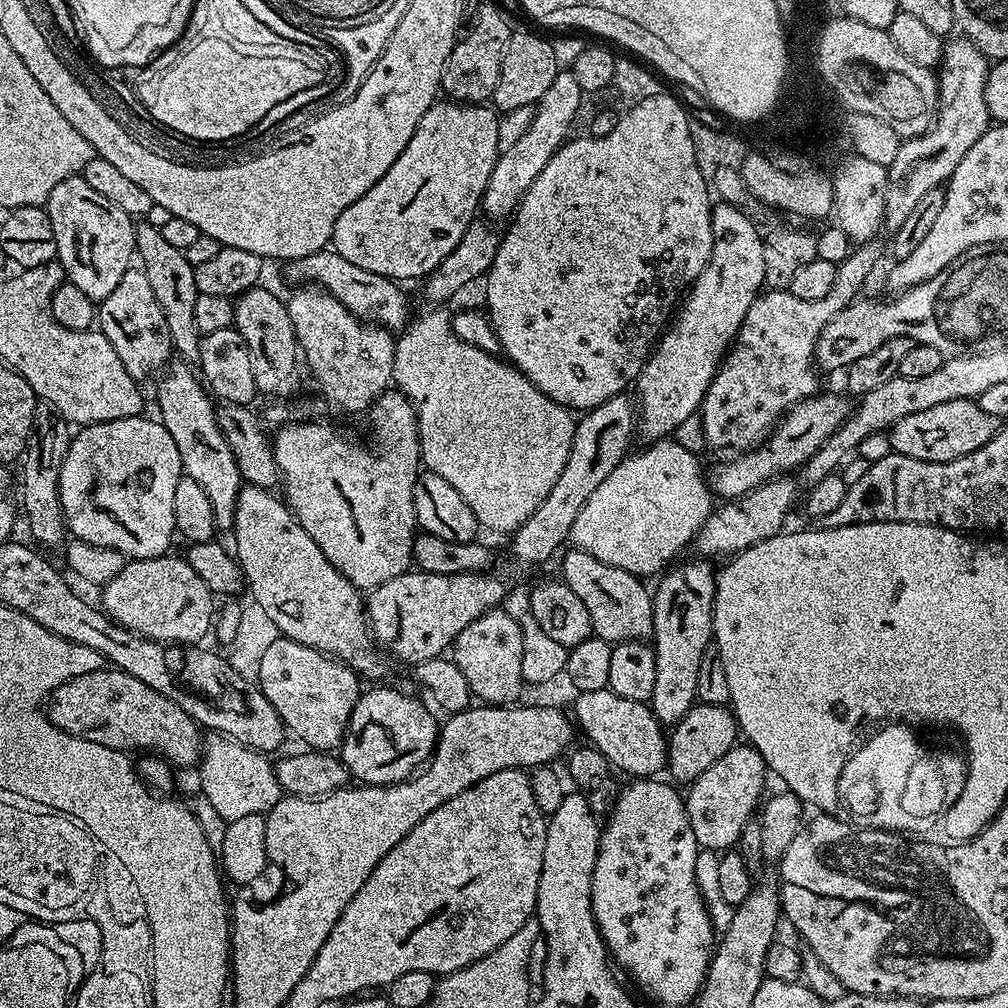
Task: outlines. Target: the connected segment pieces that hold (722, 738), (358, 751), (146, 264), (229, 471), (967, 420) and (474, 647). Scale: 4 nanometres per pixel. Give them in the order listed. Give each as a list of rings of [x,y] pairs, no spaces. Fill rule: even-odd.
[[[693,704],[682,719],[671,729],[668,741],[667,771],[672,771],[671,779],[691,782],[697,780],[705,770],[710,770],[722,754],[726,754],[738,743],[738,725],[731,707],[722,704]]]
[[[372,688],[369,692],[368,689],[361,691],[360,700],[354,708],[354,714],[344,735],[344,743],[338,749],[338,756],[347,768],[349,777],[356,779],[357,776],[360,779],[357,781],[364,786],[401,784],[428,763],[432,751],[436,748],[438,720],[428,713],[429,705],[421,700],[415,700],[396,688]]]
[[[140,222],[136,224],[136,256],[139,267],[143,268],[146,278],[150,278],[150,286],[154,290],[154,298],[158,298],[158,306],[162,306],[162,314],[166,314],[173,349],[177,353],[180,351],[185,361],[199,361],[202,333],[196,321],[196,299],[200,292],[194,286],[194,268],[186,262],[184,249],[170,246],[170,242],[162,238],[160,229]]]
[[[169,363],[166,368],[168,376],[161,375],[155,381],[156,404],[160,407],[158,416],[166,430],[170,430],[174,446],[178,446],[178,454],[184,467],[183,475],[198,482],[198,486],[206,490],[206,498],[210,498],[210,506],[214,510],[217,529],[228,534],[232,532],[236,513],[236,495],[242,487],[240,471],[234,462],[234,454],[222,434],[220,423],[216,420],[218,408],[213,397],[206,391],[201,377],[195,371],[192,373],[187,363],[179,363]]]
[[[955,400],[942,402],[942,406],[930,406],[919,414],[906,414],[897,424],[892,425],[891,451],[918,458],[926,462],[950,462],[978,450],[998,430],[996,417],[986,414],[976,400]]]
[[[500,606],[494,607],[474,622],[470,622],[470,626],[466,626],[466,630],[462,630],[462,634],[458,634],[450,652],[451,659],[456,661],[456,664],[462,670],[462,674],[466,674],[466,682],[470,684],[473,697],[485,705],[515,705],[519,701],[516,699],[519,698],[520,691],[525,691],[526,688],[522,678],[522,630],[520,629],[520,621],[513,613],[511,616],[510,613],[503,612],[504,610]]]

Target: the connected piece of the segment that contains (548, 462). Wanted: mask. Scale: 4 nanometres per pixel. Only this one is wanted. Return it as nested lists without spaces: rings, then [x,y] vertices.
[[[432,306],[429,312],[422,313],[417,320],[415,317],[399,333],[396,349],[394,350],[392,378],[395,387],[403,392],[416,406],[416,421],[420,431],[420,458],[423,467],[434,474],[442,474],[442,478],[446,478],[446,482],[450,482],[450,486],[454,486],[454,490],[458,490],[458,494],[462,494],[466,506],[470,506],[470,510],[474,510],[474,518],[481,529],[493,528],[496,532],[512,534],[522,526],[522,522],[526,522],[526,518],[530,518],[530,514],[534,514],[534,510],[538,510],[538,506],[546,498],[546,494],[550,494],[554,482],[558,482],[558,474],[562,474],[562,466],[566,462],[566,458],[570,458],[574,416],[569,409],[564,408],[561,404],[556,404],[546,394],[539,392],[511,364],[503,359],[500,359],[501,361],[495,360],[498,358],[493,353],[484,352],[478,346],[468,345],[466,341],[460,340],[458,334],[452,329],[453,313],[451,311],[447,312],[444,308],[447,307]]]

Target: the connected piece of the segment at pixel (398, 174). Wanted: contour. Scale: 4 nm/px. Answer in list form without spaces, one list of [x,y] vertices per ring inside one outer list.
[[[432,104],[394,166],[358,202],[338,214],[331,247],[346,262],[387,280],[427,278],[477,219],[486,182],[501,154],[499,121],[500,116],[488,106]]]

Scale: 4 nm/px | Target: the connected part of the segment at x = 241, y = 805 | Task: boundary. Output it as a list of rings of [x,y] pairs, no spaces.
[[[209,733],[205,737],[204,750],[198,766],[202,792],[211,808],[230,824],[268,813],[277,802],[283,799],[282,786],[276,786],[276,792],[268,788],[268,772],[275,768],[271,759],[263,753],[256,752],[236,740],[222,736],[220,733]]]

